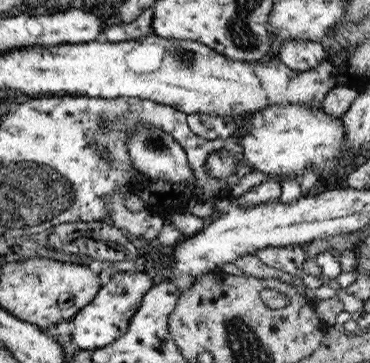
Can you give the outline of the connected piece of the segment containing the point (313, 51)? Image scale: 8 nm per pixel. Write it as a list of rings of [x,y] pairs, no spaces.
[[[285,40],[279,49],[277,59],[288,69],[308,71],[316,69],[326,55],[325,48],[311,40]]]

